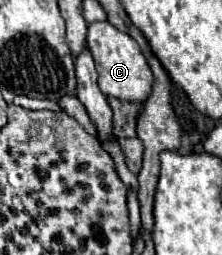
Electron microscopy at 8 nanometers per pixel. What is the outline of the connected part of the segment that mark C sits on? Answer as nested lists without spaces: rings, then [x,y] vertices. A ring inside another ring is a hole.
[[[95,21],[89,25],[89,31],[87,31],[87,49],[95,59],[95,67],[99,73],[99,87],[105,95],[127,99],[133,103],[141,103],[145,101],[145,97],[149,97],[151,85],[153,85],[153,73],[137,41],[131,35],[119,31],[109,21]]]

